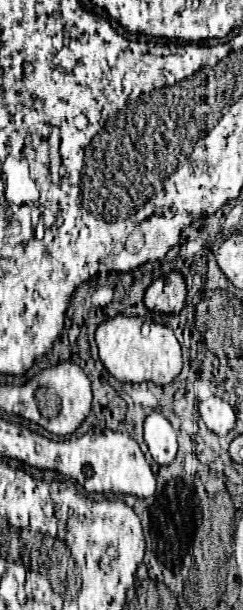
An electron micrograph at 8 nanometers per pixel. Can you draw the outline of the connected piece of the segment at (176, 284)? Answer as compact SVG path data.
M179 271L169 273L169 283L165 279L153 281L145 291L145 305L155 313L179 313L185 305L185 279Z

